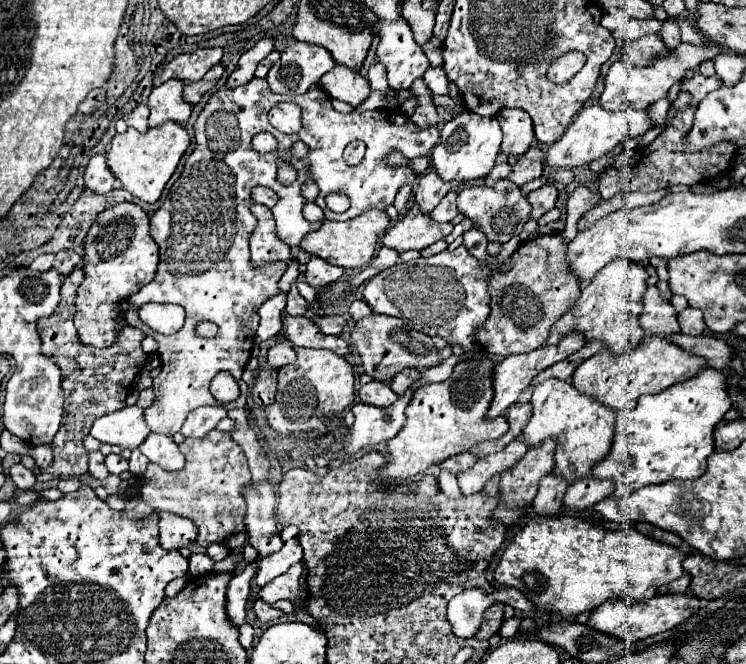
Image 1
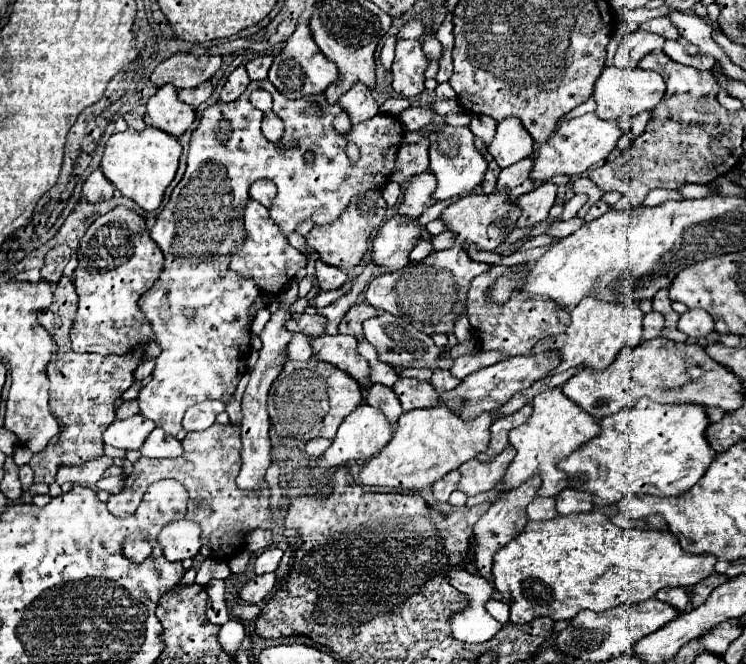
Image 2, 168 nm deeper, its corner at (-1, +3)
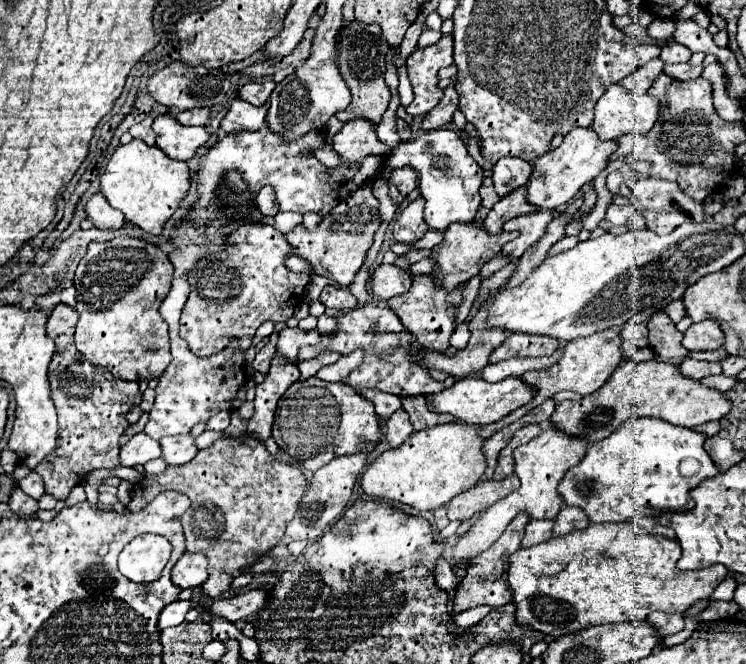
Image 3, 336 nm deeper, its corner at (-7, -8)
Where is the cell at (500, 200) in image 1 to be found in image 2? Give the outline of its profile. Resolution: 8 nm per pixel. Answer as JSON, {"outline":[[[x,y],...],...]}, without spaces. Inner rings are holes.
{"outline":[[[471,193],[461,197],[459,201],[453,201],[443,213],[441,221],[445,223],[445,229],[453,233],[453,239],[461,245],[475,245],[479,251],[493,251],[497,245],[505,241],[505,237],[515,229],[515,223],[519,219],[521,209],[517,209],[515,203],[509,203],[505,193],[491,193],[491,195],[479,195]]]}

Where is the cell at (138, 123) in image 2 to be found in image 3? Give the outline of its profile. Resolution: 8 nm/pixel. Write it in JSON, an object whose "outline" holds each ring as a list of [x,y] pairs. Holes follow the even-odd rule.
{"outline":[[[145,118],[143,122],[133,124],[133,126],[129,128],[131,136],[143,140],[145,144],[155,144],[155,134],[153,134],[153,130],[151,130],[151,122],[153,122],[153,118]]]}

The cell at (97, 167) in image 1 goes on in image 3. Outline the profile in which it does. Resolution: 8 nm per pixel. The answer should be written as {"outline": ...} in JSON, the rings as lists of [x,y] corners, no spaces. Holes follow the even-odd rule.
{"outline":[[[97,192],[89,198],[85,212],[97,228],[121,228],[125,224],[123,212],[111,208],[111,204],[107,202],[107,198],[103,198],[101,192]]]}

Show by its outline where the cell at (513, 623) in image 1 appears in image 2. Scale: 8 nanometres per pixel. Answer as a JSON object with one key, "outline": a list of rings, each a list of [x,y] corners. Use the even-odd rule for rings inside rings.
{"outline":[[[591,511],[591,513],[581,513],[581,515],[567,515],[567,517],[555,517],[553,521],[541,521],[541,523],[529,523],[525,525],[523,533],[517,535],[515,539],[511,539],[507,545],[503,545],[495,557],[493,557],[493,583],[495,583],[495,589],[497,593],[507,599],[509,607],[511,607],[511,615],[509,615],[509,621],[511,623],[519,623],[519,625],[525,625],[529,623],[531,619],[535,617],[549,617],[553,621],[569,621],[573,615],[577,615],[581,609],[589,609],[589,611],[607,611],[611,607],[617,607],[617,605],[623,605],[623,603],[641,603],[641,601],[647,601],[647,599],[653,599],[655,593],[659,589],[665,589],[665,587],[689,587],[689,585],[697,585],[699,581],[707,579],[711,573],[713,573],[713,567],[715,567],[717,559],[713,555],[689,555],[685,553],[681,547],[679,547],[679,541],[673,533],[669,531],[653,531],[653,529],[623,529],[619,525],[613,525],[607,515],[603,515],[601,511]]]}

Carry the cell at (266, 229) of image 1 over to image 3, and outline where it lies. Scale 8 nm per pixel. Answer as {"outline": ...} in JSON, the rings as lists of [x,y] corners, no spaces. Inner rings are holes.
{"outline":[[[255,222],[255,224],[243,224],[235,232],[231,232],[223,252],[215,252],[209,258],[201,258],[189,274],[191,294],[181,314],[181,338],[189,344],[189,348],[197,356],[211,356],[223,350],[229,338],[233,336],[235,338],[253,336],[255,330],[267,320],[271,322],[289,320],[293,308],[303,302],[305,286],[311,280],[309,274],[297,274],[285,266],[285,258],[291,254],[295,252],[279,230],[275,230],[267,222]]]}

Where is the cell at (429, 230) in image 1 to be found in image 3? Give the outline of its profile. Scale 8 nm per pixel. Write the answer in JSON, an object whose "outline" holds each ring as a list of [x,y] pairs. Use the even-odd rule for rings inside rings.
{"outline":[[[379,264],[371,278],[371,294],[379,300],[405,294],[411,288],[411,274],[395,264]]]}

